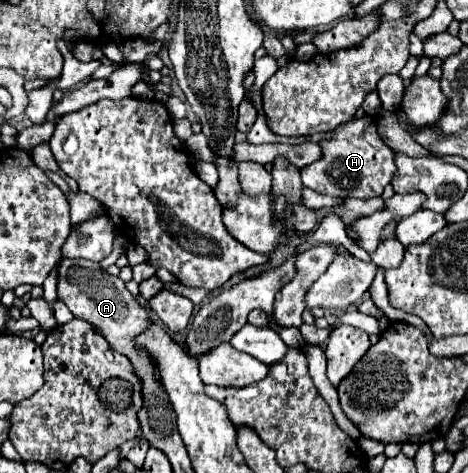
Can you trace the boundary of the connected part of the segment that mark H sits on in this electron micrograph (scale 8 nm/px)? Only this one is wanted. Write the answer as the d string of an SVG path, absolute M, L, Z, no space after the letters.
M368 115L336 127L334 137L330 141L322 141L320 145L324 157L320 161L314 161L310 167L302 169L304 187L310 187L318 193L342 199L380 197L396 171L394 151L388 145L384 145L384 141L378 137L376 121Z

